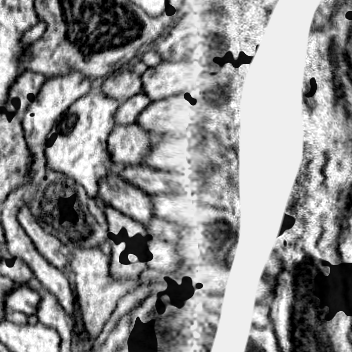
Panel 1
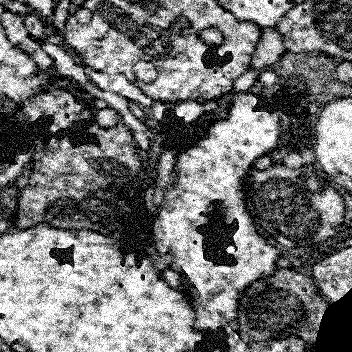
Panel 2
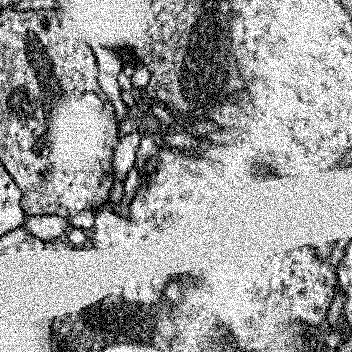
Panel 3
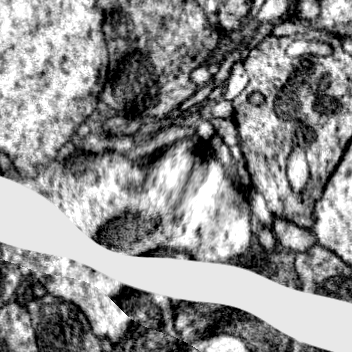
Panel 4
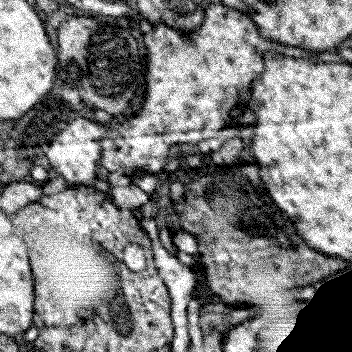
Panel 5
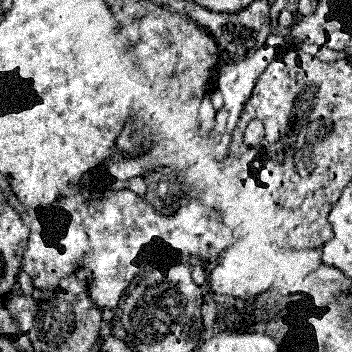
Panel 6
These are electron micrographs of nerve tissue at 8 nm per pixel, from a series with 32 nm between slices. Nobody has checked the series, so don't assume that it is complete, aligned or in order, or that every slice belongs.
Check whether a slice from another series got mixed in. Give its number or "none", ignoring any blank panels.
1

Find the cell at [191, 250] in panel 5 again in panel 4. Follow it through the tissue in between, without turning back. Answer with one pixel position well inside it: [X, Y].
[201, 76]

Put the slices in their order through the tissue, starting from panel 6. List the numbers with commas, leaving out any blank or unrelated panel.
6, 5, 3, 2, 4

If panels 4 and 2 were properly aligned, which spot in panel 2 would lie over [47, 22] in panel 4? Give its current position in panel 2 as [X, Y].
[40, 283]

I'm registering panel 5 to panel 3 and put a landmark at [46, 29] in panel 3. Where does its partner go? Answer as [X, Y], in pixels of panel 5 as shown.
[145, 333]

